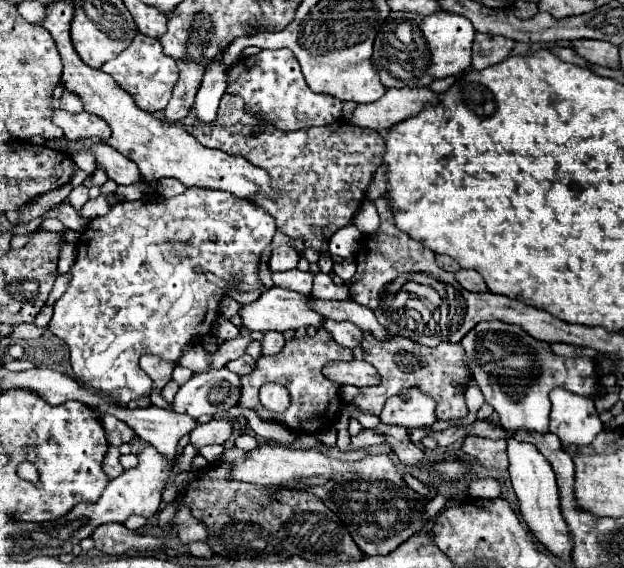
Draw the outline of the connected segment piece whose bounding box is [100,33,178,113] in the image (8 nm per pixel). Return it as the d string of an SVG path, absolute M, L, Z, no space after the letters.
M136 33L130 47L126 47L126 51L122 51L116 59L112 59L110 63L104 63L100 67L104 73L112 75L112 79L132 95L134 103L148 113L160 111L168 105L168 99L172 95L172 87L178 81L178 67L174 63L174 59L170 59L170 55L162 53L162 47L158 43L158 39L146 37L142 33Z

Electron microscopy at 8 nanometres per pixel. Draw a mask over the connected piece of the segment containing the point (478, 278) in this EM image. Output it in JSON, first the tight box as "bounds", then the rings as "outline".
{"bounds":[456,269,488,293],"outline":[[[462,269],[460,273],[456,273],[456,281],[468,289],[468,291],[474,291],[474,293],[486,293],[488,287],[486,287],[486,281],[482,279],[482,275],[478,271],[472,271],[472,269]]]}

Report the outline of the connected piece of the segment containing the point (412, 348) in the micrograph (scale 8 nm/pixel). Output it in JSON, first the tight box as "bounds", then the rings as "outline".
{"bounds":[352,335,470,419],"outline":[[[364,335],[362,347],[364,347],[364,361],[372,363],[378,369],[382,383],[376,387],[362,389],[362,393],[352,401],[356,407],[380,415],[384,401],[390,395],[396,395],[402,387],[416,385],[416,387],[424,389],[424,393],[428,393],[430,397],[436,399],[438,419],[452,419],[452,417],[468,415],[468,409],[464,403],[464,393],[454,389],[454,383],[466,383],[470,379],[470,371],[466,369],[466,357],[464,357],[460,343],[454,343],[454,345],[442,343],[434,349],[430,349],[430,347],[418,345],[404,337],[392,337],[390,341],[378,341],[372,335]]]}

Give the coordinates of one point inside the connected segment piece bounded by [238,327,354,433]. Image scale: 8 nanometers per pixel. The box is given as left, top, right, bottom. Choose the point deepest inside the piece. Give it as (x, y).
(316, 402)

